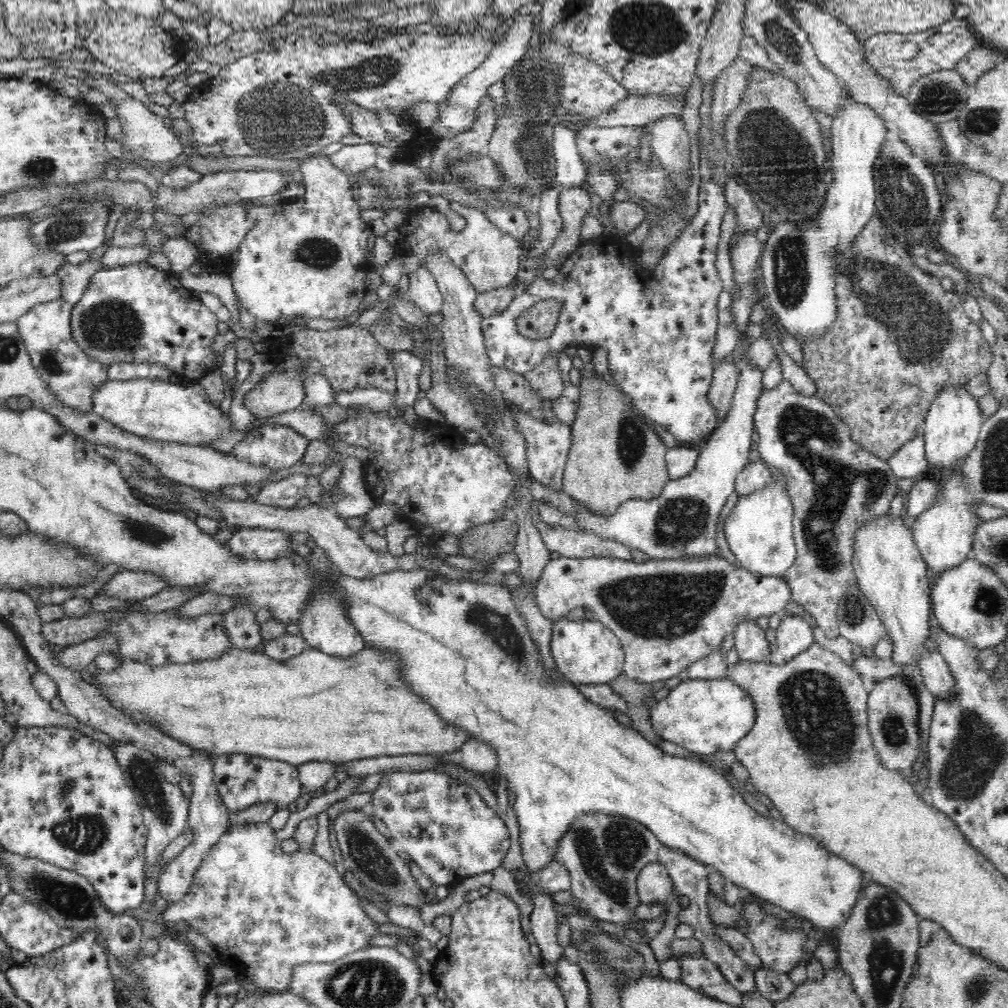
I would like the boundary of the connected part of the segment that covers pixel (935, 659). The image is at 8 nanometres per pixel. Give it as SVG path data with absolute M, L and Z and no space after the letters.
M923 649L918 660L921 676L928 691L934 697L949 697L953 689L953 678L945 658L936 650Z

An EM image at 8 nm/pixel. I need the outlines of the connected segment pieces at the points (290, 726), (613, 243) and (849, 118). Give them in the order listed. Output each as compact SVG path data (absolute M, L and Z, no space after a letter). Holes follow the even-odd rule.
M370 646L350 656L330 655L320 649L304 649L301 653L291 656L288 660L278 662L266 656L263 652L252 652L252 649L234 648L226 652L222 658L216 660L202 660L188 664L166 664L162 667L147 666L134 662L129 658L121 657L120 663L114 670L106 672L97 669L93 675L93 683L97 684L100 692L106 692L106 698L112 706L128 713L136 721L146 721L150 725L162 730L162 732L174 737L174 739L196 750L206 749L211 756L216 758L221 754L244 753L260 755L267 759L276 759L298 766L310 761L348 762L361 758L374 758L374 756L402 756L407 754L452 754L458 752L472 735L462 727L448 723L434 705L424 700L420 694L410 690L410 684L404 680L404 663L398 651L386 651L386 649Z
M712 180L700 184L696 214L684 232L666 246L658 264L650 269L638 263L638 248L630 246L623 236L616 234L582 241L570 258L558 268L558 274L553 279L534 277L502 312L479 320L490 364L523 374L531 371L550 351L558 353L574 346L584 346L590 351L603 349L607 354L611 380L643 418L649 422L652 420L654 426L659 425L668 430L680 443L707 438L722 422L716 407L710 403L708 392L715 369L713 352L719 324L718 296L724 290L716 260L720 224L726 207L722 185ZM552 298L560 303L559 317L552 334L536 340L520 336L516 332L514 319L536 302Z
M842 83L846 100L839 104L831 124L832 133L832 170L831 183L826 194L826 204L820 216L814 222L804 226L793 226L778 221L774 231L764 245L760 256L764 282L764 299L770 312L778 316L786 331L790 331L802 344L806 339L813 339L823 333L827 326L835 319L836 297L834 297L833 258L838 249L843 249L855 239L859 230L863 228L875 208L875 194L877 186L874 180L874 169L881 158L882 150L888 142L888 127L882 116L878 115L870 105L864 101L852 99L850 93Z

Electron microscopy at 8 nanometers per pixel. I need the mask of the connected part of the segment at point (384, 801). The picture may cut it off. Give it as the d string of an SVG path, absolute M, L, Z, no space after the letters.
M444 772L382 773L370 802L373 815L390 830L395 847L406 852L436 885L456 885L470 876L496 870L511 845L504 819L486 805L478 790Z

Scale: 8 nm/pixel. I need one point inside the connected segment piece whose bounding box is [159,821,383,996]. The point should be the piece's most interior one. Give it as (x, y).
(266, 911)

